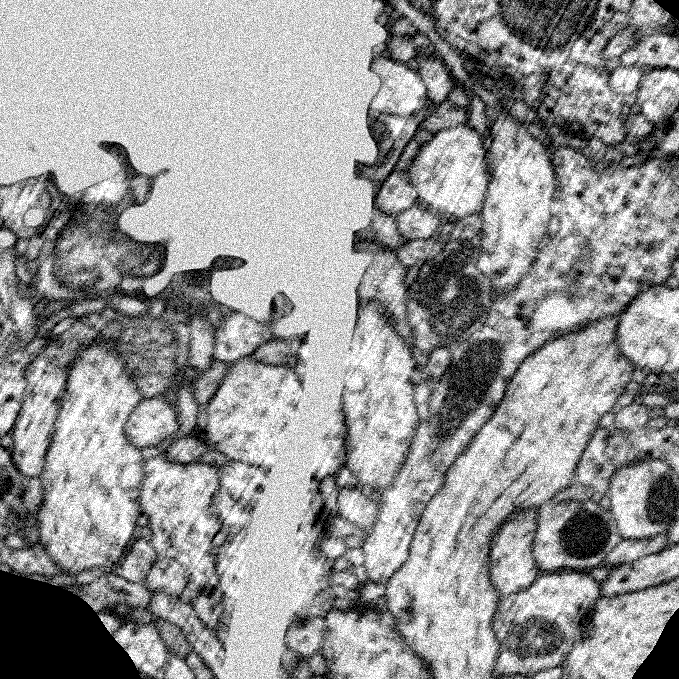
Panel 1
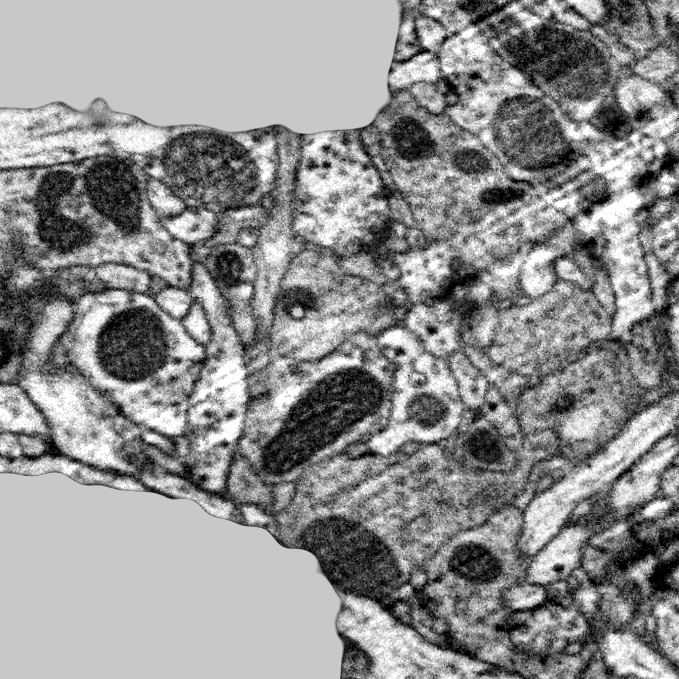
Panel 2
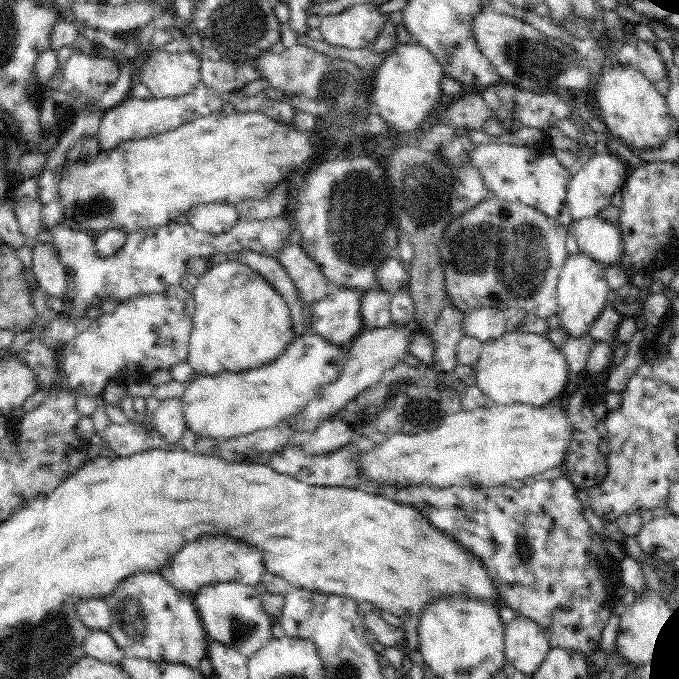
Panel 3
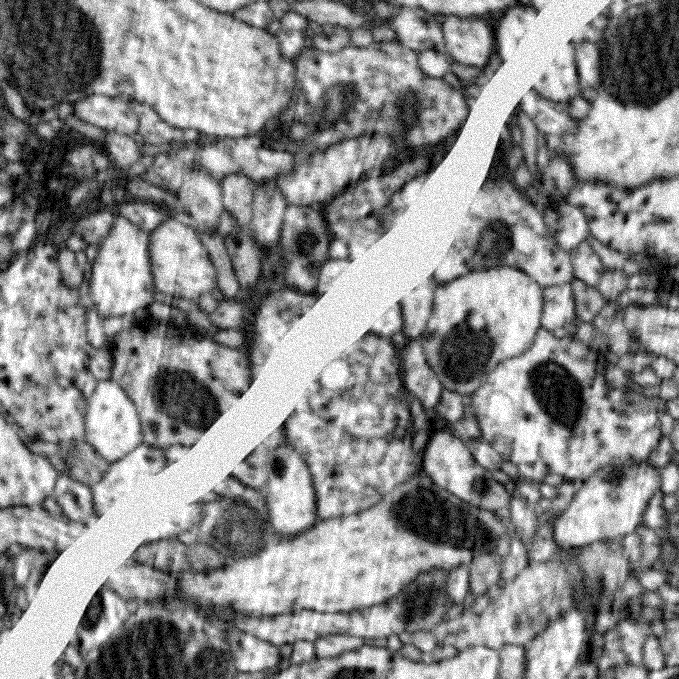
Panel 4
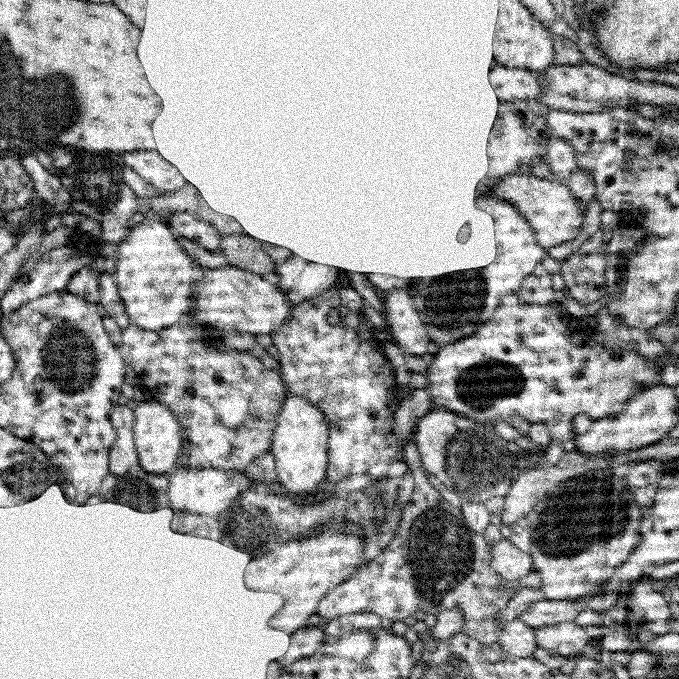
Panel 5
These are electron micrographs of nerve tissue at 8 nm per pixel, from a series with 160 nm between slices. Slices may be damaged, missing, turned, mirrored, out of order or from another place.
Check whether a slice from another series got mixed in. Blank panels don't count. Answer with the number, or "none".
2

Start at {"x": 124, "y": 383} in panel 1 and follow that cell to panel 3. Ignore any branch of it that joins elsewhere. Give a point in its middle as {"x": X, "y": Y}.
{"x": 220, "y": 159}

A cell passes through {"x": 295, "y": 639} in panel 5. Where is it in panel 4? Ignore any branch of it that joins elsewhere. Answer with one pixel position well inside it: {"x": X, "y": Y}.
{"x": 251, "y": 654}

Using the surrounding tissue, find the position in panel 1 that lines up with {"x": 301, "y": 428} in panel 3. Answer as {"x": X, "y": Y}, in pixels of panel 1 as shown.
{"x": 430, "y": 410}

